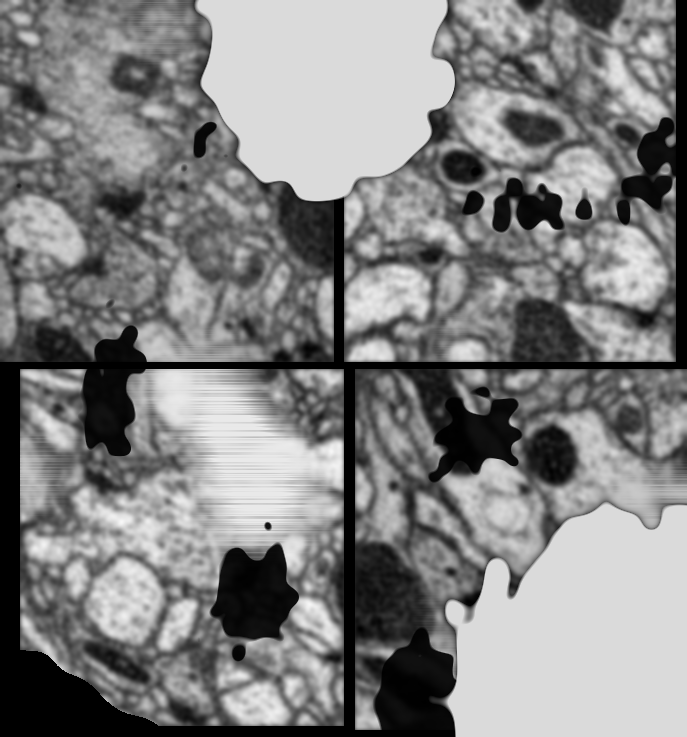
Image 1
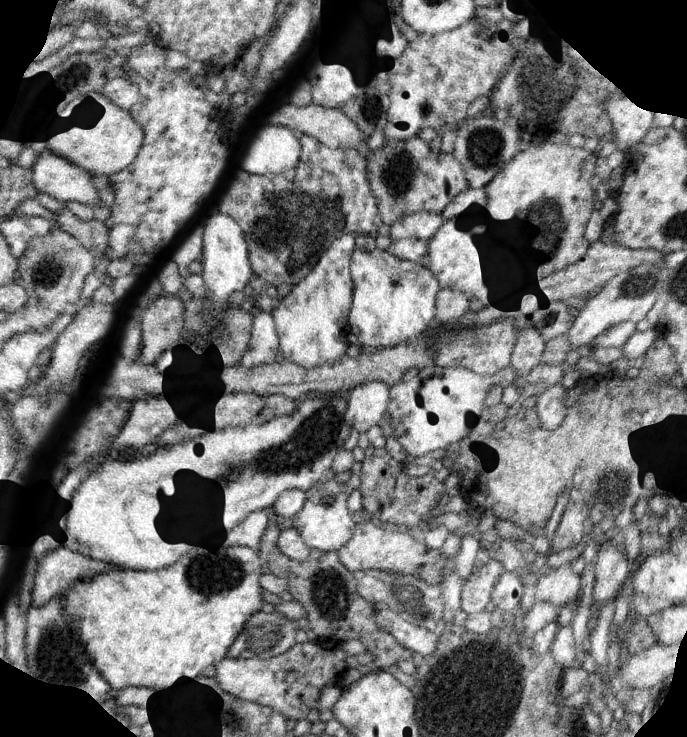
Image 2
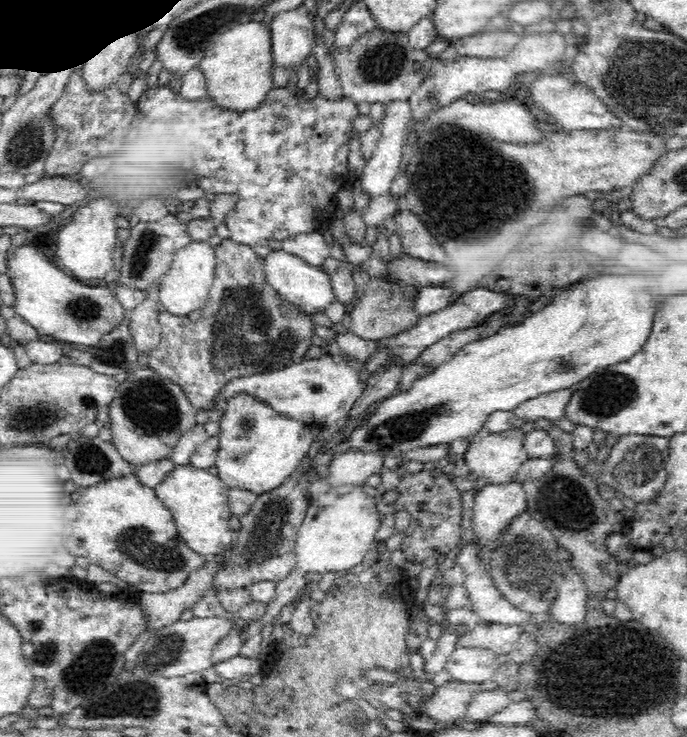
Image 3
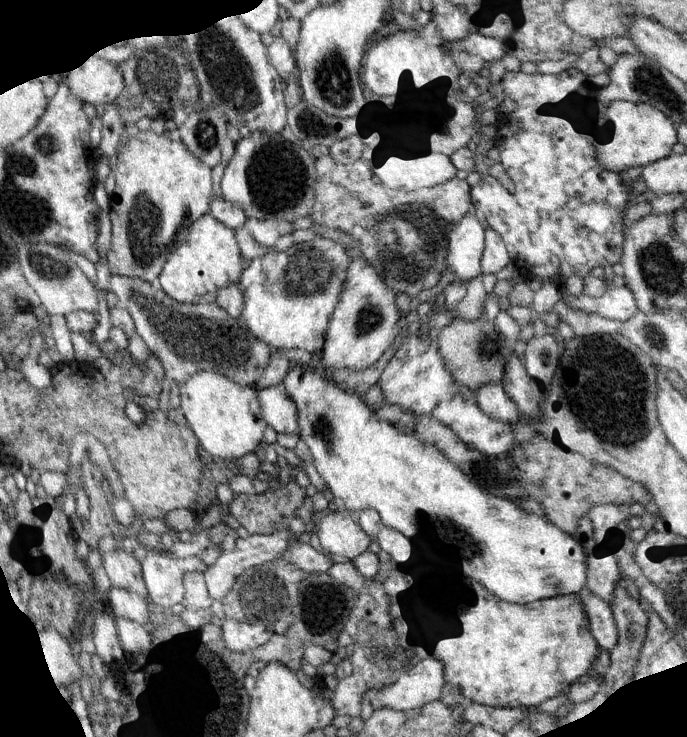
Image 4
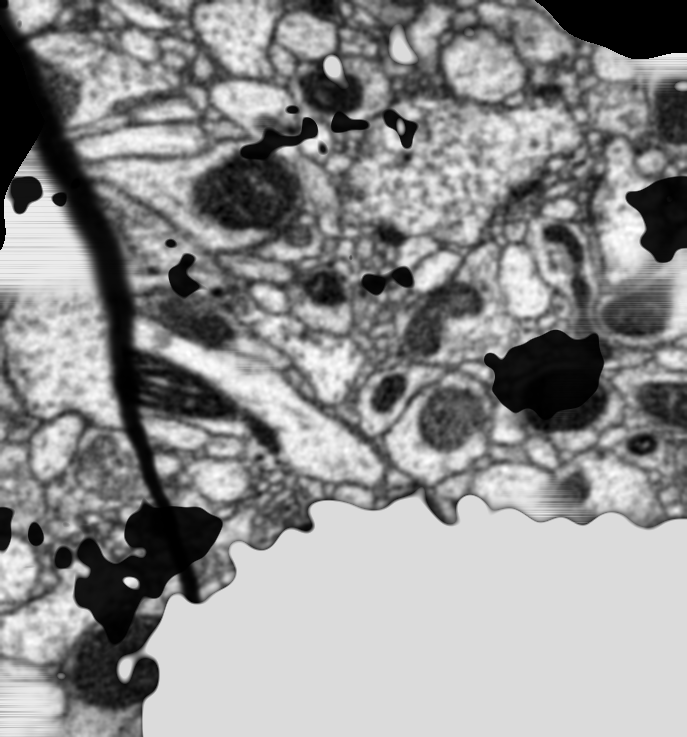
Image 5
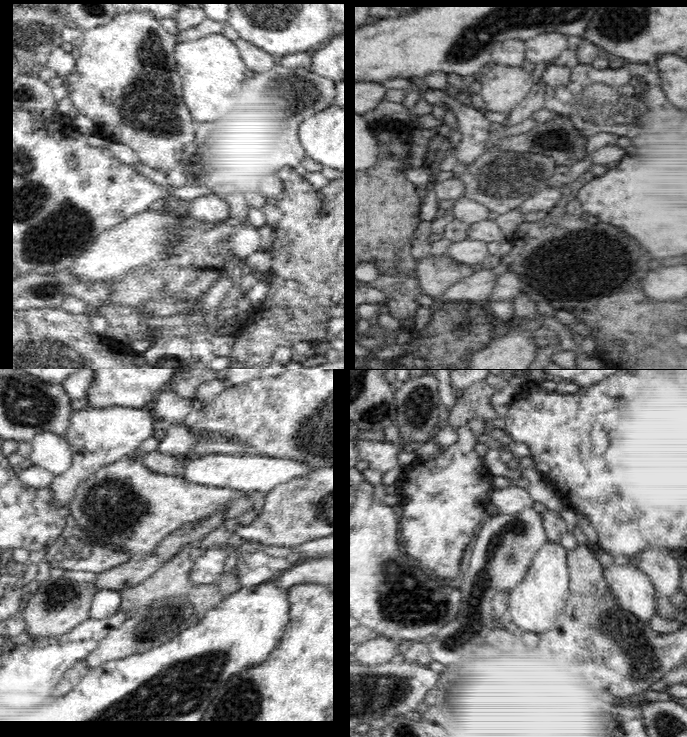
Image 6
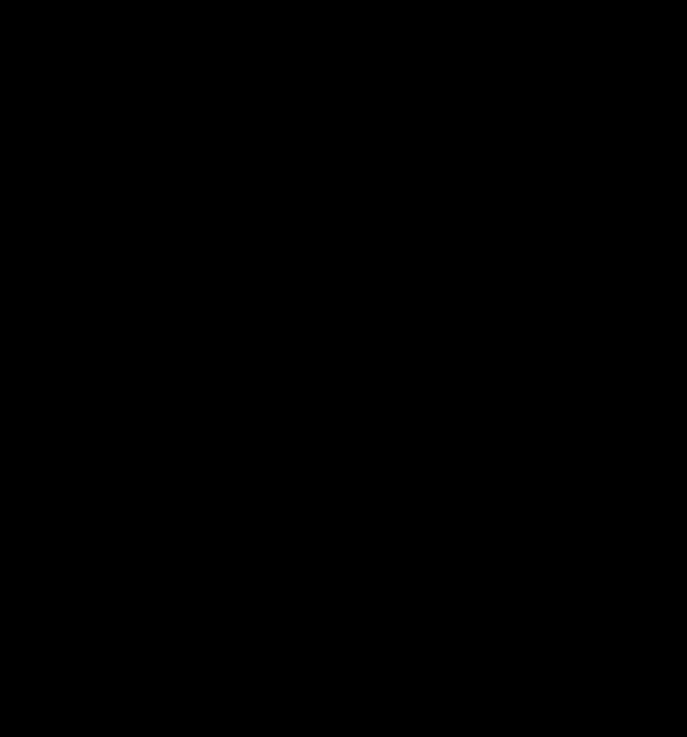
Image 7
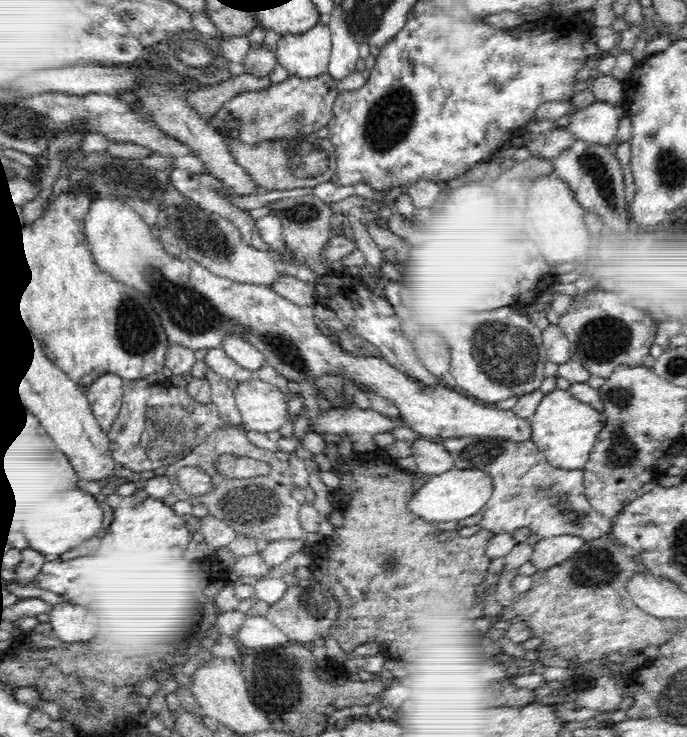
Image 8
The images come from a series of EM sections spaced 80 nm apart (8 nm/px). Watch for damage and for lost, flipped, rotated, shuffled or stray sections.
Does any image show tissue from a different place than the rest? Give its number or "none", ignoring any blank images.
none

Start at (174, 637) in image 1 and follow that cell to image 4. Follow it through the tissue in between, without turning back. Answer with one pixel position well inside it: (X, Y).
(675, 173)

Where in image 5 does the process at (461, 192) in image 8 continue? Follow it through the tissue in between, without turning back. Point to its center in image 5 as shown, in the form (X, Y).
(436, 271)

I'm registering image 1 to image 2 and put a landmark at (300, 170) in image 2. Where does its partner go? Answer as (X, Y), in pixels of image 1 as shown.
(488, 342)

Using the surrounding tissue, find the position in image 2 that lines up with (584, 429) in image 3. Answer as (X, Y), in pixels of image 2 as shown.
(253, 574)

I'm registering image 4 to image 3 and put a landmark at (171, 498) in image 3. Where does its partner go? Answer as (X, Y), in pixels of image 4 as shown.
(199, 231)

